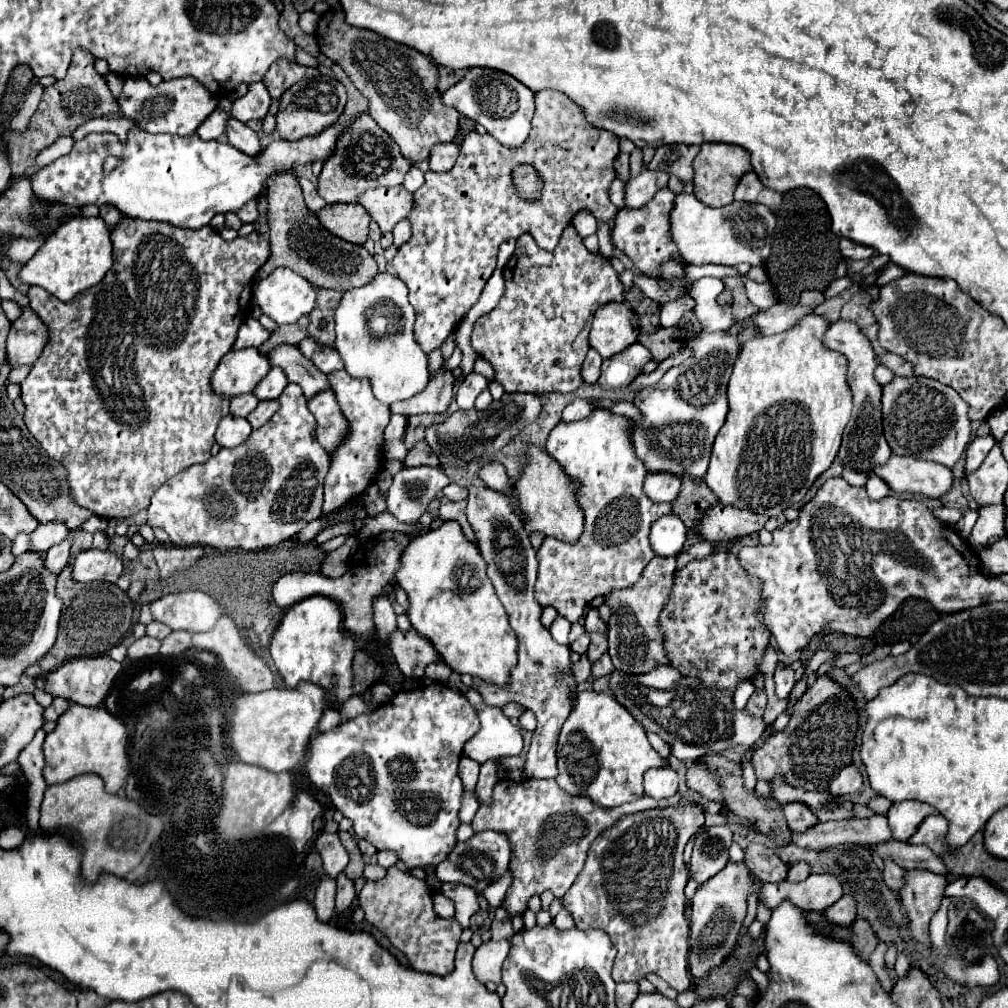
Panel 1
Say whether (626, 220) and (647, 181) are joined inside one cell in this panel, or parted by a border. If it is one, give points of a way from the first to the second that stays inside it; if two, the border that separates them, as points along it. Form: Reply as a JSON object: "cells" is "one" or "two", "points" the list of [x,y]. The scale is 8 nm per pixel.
{"cells":"two","points":[[624,208],[640,209],[641,207],[644,207],[655,196],[655,193],[657,193],[659,189],[663,189],[663,187],[667,186]]}

